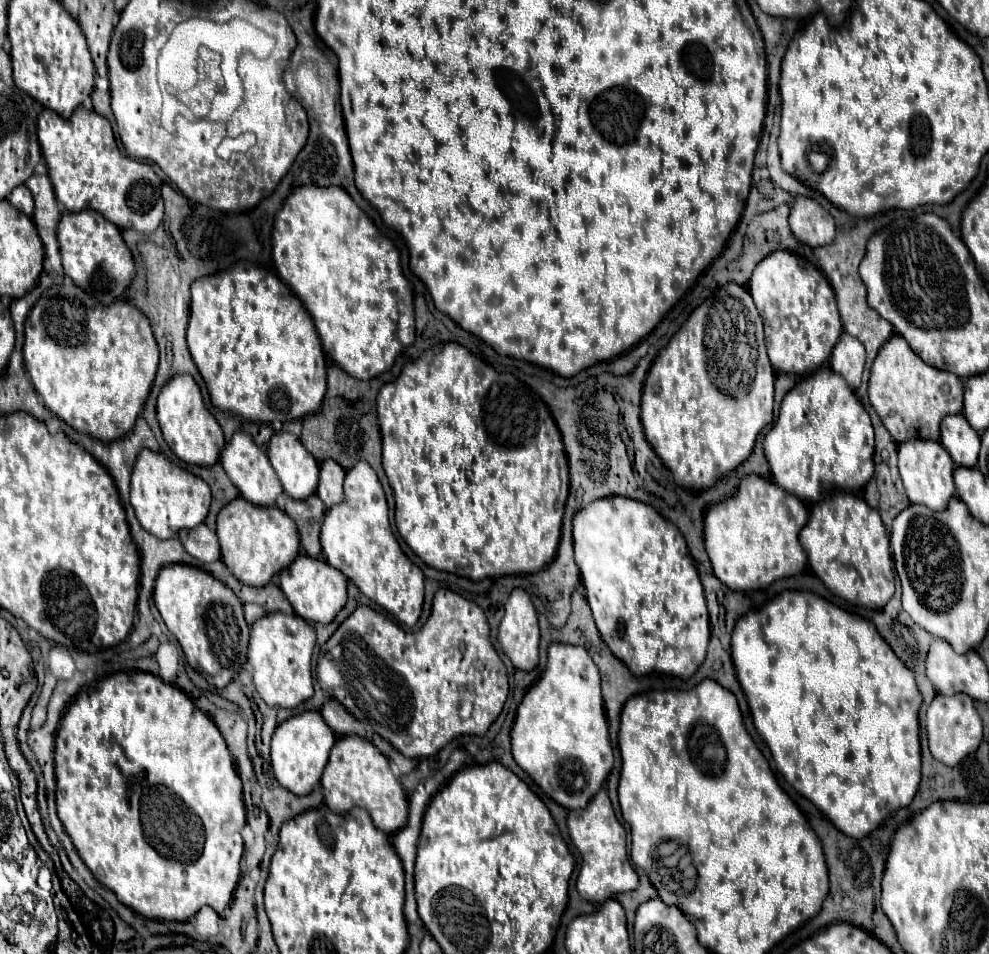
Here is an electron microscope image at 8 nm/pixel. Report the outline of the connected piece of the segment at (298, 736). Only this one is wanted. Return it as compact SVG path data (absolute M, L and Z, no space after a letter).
M317 710L297 714L281 722L275 728L271 740L271 768L275 780L293 794L299 796L309 794L321 780L321 772L329 760L329 750L333 748L333 744L335 744L335 734L329 730L325 720L321 720L321 714Z

